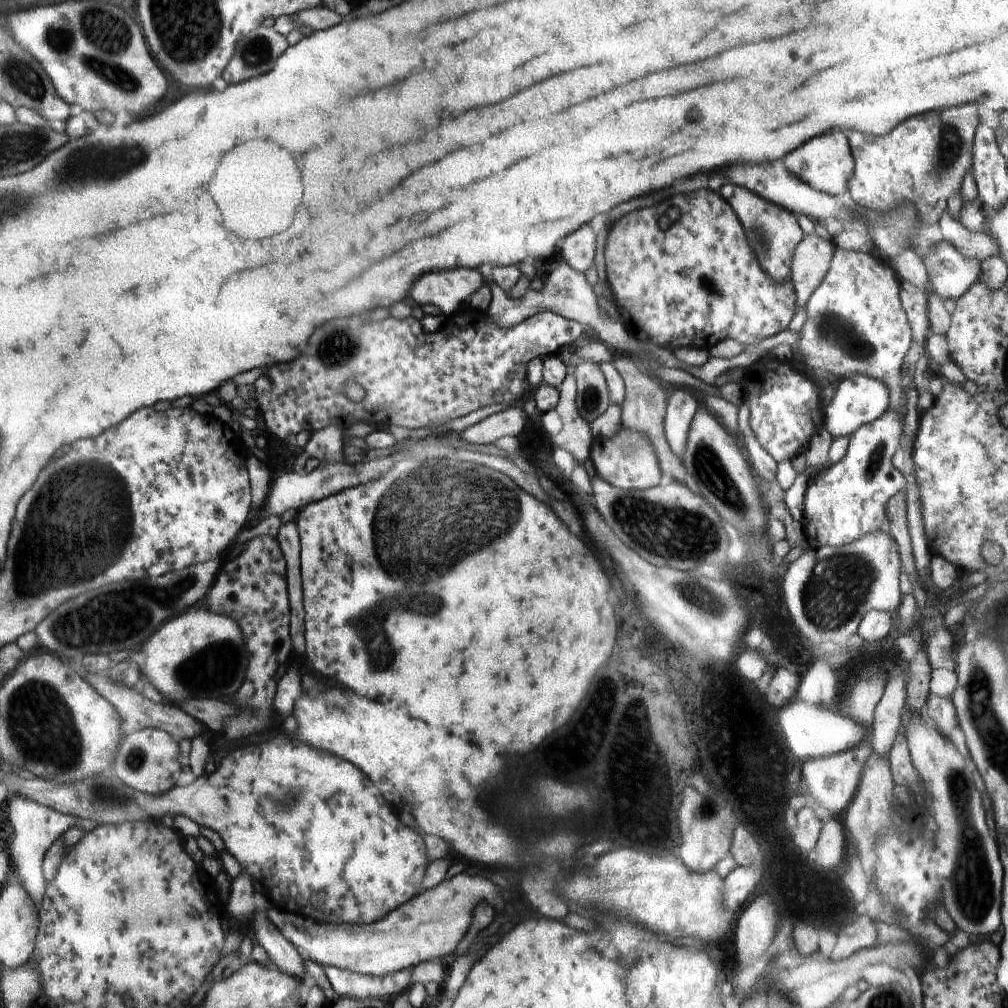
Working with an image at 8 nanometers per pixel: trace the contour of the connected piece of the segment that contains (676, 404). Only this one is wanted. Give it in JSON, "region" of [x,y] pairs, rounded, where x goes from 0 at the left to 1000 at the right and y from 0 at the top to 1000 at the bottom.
{"region":[[[688,388],[664,390],[659,414],[659,429],[669,452],[677,452],[682,443],[683,425],[692,407]]]}

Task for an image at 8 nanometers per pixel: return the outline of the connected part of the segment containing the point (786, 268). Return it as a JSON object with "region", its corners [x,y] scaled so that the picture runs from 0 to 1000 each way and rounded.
{"region":[[[718,183],[714,187],[714,190],[718,190],[720,199],[729,207],[729,210],[734,210],[734,219],[740,227],[741,237],[744,239],[758,270],[761,270],[762,274],[765,274],[766,278],[772,282],[784,282],[786,280],[788,246],[798,236],[790,216],[784,212],[782,207],[774,206],[774,203],[766,202],[766,199],[761,199],[759,195],[755,195],[751,191],[748,192],[736,185]]]}

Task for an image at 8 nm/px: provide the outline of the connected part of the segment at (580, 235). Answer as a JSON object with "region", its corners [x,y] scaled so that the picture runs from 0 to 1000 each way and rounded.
{"region":[[[585,224],[575,226],[571,234],[563,234],[563,238],[560,238],[560,242],[556,244],[557,256],[567,268],[579,271],[589,261],[590,244],[589,228]]]}

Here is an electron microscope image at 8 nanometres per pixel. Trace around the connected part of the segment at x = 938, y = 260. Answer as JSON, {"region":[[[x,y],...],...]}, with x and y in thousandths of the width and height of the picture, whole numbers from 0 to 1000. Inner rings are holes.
{"region":[[[935,237],[929,248],[919,256],[920,287],[929,290],[936,298],[951,298],[974,272],[970,258],[960,258],[947,243]]]}

